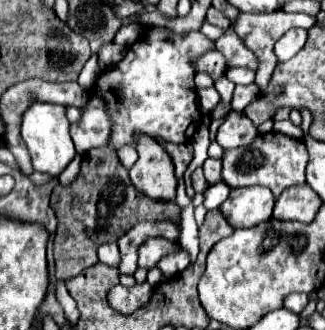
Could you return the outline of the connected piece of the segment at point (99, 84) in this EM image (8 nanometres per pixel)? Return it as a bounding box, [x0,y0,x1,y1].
[94,27,212,151]

